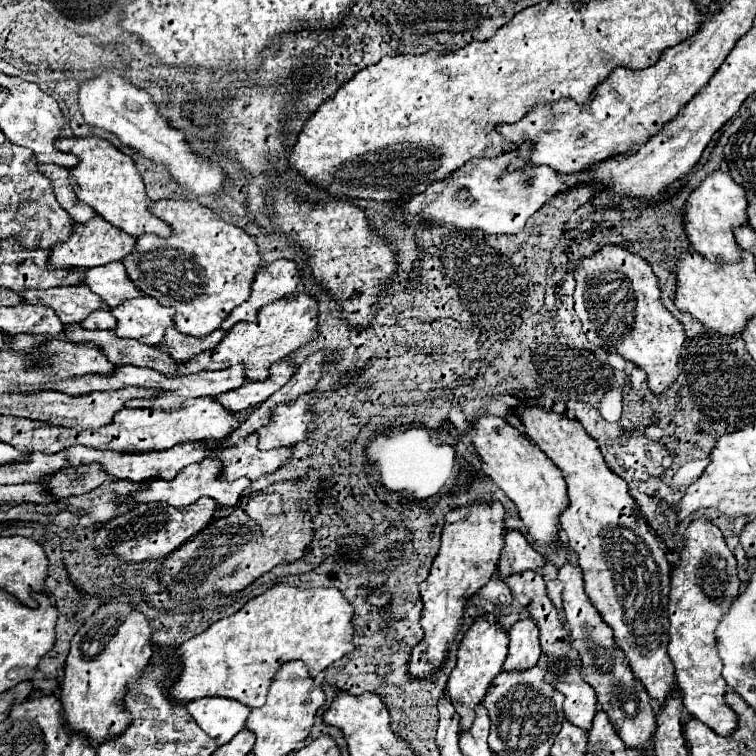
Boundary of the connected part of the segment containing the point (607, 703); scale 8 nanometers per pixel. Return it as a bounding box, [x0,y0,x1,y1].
[558,564,656,748]

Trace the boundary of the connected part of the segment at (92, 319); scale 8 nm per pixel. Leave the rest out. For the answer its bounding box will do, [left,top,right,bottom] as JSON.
[82,310,116,330]

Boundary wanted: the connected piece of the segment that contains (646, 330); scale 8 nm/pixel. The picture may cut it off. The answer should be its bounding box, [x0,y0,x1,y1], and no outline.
[574,246,686,394]

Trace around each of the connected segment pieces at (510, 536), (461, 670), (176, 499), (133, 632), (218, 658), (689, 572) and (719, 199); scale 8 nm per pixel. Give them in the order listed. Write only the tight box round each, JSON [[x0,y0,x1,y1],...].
[[496,530,546,580],[446,618,508,712],[136,458,250,508],[60,596,150,746],[170,584,354,708],[668,518,740,736],[684,172,750,262]]

